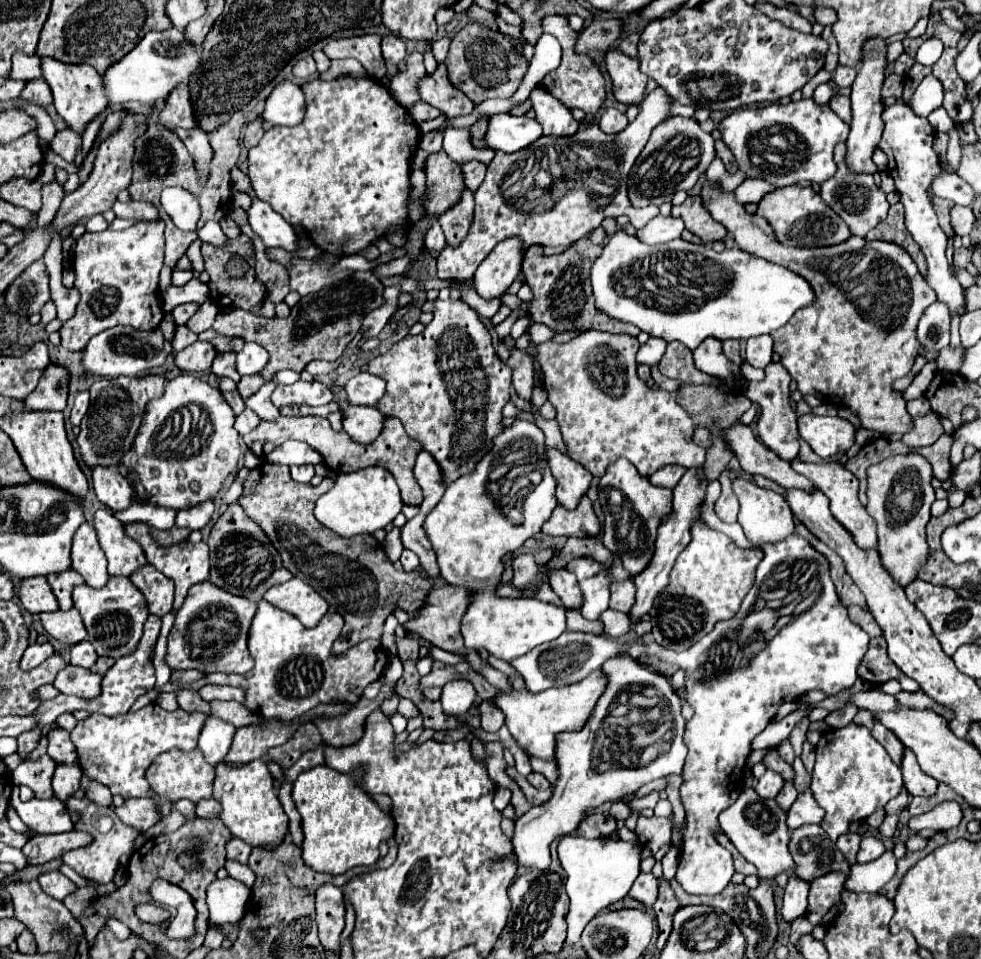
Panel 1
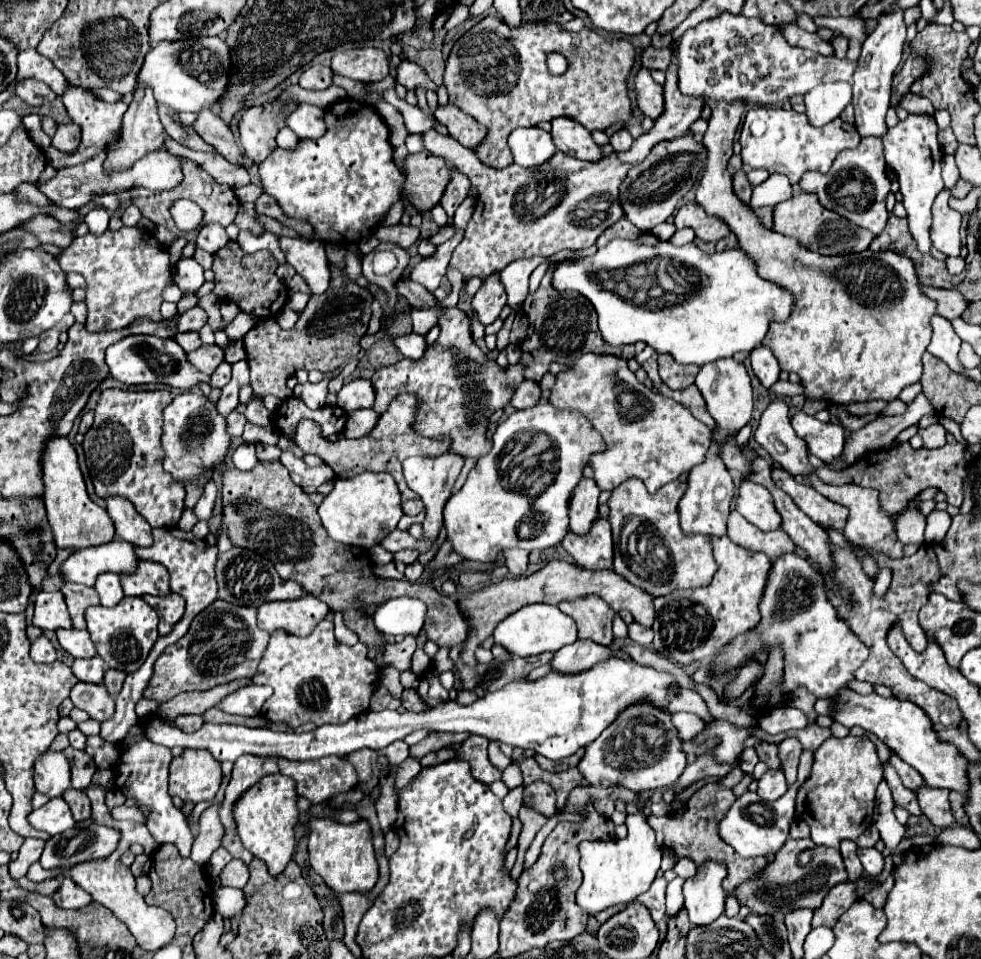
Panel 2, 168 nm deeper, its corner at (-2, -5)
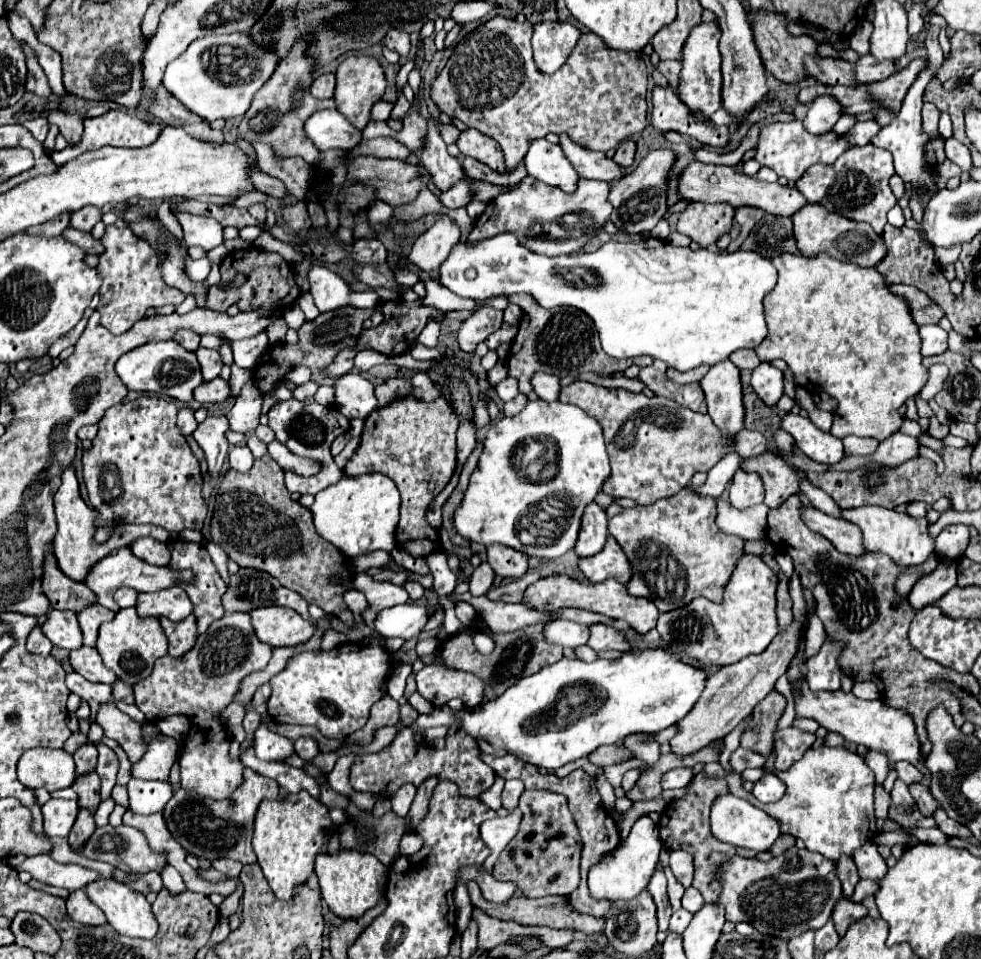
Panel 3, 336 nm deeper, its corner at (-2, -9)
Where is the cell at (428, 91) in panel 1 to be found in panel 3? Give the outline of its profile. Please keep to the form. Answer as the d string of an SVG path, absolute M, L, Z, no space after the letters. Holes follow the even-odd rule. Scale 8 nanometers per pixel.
M475 129L463 131L461 137L459 137L459 141L457 141L457 147L461 149L463 155L473 157L473 159L485 163L487 167L491 167L497 173L505 173L507 171L501 147L491 137L481 135Z

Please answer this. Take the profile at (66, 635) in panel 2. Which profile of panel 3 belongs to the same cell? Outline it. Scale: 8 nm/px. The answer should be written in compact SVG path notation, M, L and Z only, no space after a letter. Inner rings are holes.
M81 647L79 651L71 651L71 665L73 669L83 675L87 681L93 683L107 683L113 685L117 681L117 675L103 667L103 661L99 659L97 649L93 647Z

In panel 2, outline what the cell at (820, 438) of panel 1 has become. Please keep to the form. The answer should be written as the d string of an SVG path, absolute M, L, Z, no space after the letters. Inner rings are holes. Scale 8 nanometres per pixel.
M803 411L795 413L791 423L795 433L807 443L809 453L825 463L841 457L845 447L845 429L839 423L821 423Z

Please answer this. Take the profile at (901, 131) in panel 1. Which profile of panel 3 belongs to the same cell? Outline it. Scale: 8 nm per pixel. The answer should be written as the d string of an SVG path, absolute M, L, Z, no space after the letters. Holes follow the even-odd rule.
M931 27L931 29L927 31L927 39L925 39L925 47L927 47L927 67L919 73L919 77L915 79L915 83L913 83L911 89L907 91L907 95L905 95L905 99L903 99L903 107L901 107L897 119L895 119L891 125L883 127L883 129L871 139L871 143L873 143L875 147L883 147L883 149L891 151L891 155L893 155L893 159L895 159L895 171L897 171L897 175L899 175L907 185L911 185L915 191L919 191L923 205L931 199L931 189L935 187L933 177L931 177L931 175L933 175L933 169L931 169L931 167L927 165L927 161L925 161L925 143L929 141L929 135L927 135L927 133L923 131L923 127L921 127L921 107L923 107L925 87L929 85L929 81L935 79L939 67L941 67L943 61L945 61L945 55L943 55L943 49L941 49L941 45L939 45L937 35L939 35L937 27Z

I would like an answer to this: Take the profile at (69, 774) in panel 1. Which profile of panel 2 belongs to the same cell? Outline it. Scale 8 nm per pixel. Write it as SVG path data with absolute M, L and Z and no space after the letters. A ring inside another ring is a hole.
M69 787L69 789L65 789L65 793L63 793L61 797L63 797L65 803L69 805L69 809L71 809L75 821L89 819L89 815L91 815L91 807L89 807L89 803L87 803L87 795L85 795L83 789Z

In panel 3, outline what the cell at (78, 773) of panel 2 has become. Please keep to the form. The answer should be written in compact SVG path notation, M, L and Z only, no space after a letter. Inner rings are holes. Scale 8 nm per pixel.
M97 773L85 775L83 779L77 779L71 787L73 787L73 791L79 797L79 807L87 807L91 813L95 813L99 803L101 803L101 797L99 797L99 789L101 789L99 775Z

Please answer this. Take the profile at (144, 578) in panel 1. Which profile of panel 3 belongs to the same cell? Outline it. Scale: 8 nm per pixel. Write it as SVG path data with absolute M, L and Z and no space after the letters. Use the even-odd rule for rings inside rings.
M189 615L183 619L183 623L171 623L169 619L159 619L161 627L165 629L165 635L169 639L169 655L171 657L181 657L197 641L197 621L195 615Z

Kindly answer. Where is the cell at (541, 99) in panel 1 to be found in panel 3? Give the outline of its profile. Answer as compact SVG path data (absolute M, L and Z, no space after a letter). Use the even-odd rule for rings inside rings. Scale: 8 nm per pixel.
M561 135L561 149L571 161L571 165L579 171L583 179L597 179L605 183L613 183L623 177L623 171L619 165L615 165L613 159L609 159L605 153L595 153L585 147L577 147L577 143L571 143L567 135Z

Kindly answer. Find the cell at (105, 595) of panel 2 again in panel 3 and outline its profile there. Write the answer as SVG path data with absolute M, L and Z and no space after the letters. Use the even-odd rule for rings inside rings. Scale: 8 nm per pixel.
M121 587L119 591L115 591L115 601L119 603L119 607L127 609L127 607L135 607L137 605L137 595L139 591L131 589L131 587Z

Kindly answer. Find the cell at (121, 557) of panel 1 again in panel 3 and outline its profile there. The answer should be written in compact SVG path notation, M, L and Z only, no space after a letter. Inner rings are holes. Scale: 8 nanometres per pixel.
M171 587L171 591L159 591L155 595L141 593L137 615L145 617L167 617L175 623L183 621L193 613L193 603L181 587Z

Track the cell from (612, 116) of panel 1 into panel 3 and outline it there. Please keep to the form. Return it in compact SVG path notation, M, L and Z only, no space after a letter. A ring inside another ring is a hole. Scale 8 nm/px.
M629 139L629 141L623 141L617 151L615 151L615 157L613 161L619 165L619 167L631 167L633 165L633 159L635 159L635 143Z

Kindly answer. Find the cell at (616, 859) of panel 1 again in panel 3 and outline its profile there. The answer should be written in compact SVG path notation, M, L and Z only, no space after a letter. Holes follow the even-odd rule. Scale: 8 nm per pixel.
M641 817L635 821L629 837L611 853L605 855L601 863L593 865L589 871L589 889L595 899L609 899L613 901L629 901L637 897L649 883L657 863L659 863L659 851L661 851L661 839L659 829L651 821L651 817Z

